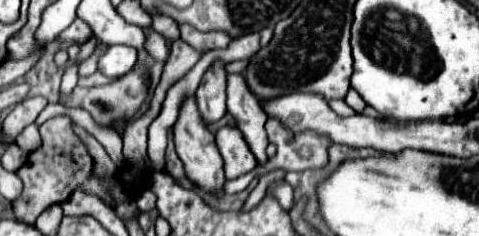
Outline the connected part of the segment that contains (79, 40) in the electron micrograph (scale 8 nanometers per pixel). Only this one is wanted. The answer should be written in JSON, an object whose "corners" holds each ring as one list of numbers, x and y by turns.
{"corners":[[76,17,73,23,58,36,57,41,63,43,76,42,76,44,84,44,90,36,92,36,90,26]]}

